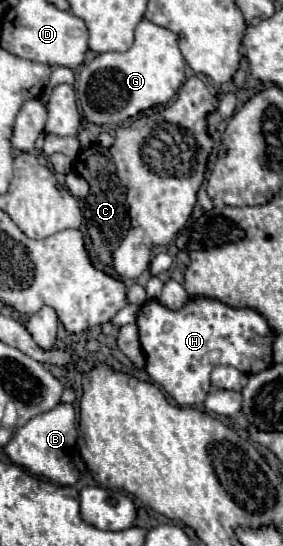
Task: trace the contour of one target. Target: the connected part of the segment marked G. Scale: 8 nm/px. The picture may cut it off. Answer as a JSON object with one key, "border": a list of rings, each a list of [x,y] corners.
{"border":[[[143,19],[135,29],[133,47],[125,53],[101,53],[83,63],[77,79],[77,99],[89,123],[123,123],[141,111],[169,103],[185,81],[185,59],[177,47],[177,37]]]}

